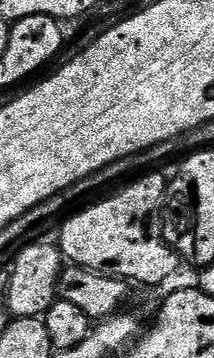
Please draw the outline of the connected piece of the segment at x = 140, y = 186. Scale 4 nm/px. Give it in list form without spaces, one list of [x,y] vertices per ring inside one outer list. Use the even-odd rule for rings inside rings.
[[[148,174],[125,190],[112,194],[75,211],[63,219],[58,245],[61,255],[71,265],[98,270],[129,283],[141,282],[156,286],[164,282],[179,266],[182,259],[167,242],[148,231],[148,217],[161,209],[166,197],[165,175]],[[132,281],[132,282],[131,282]]]

